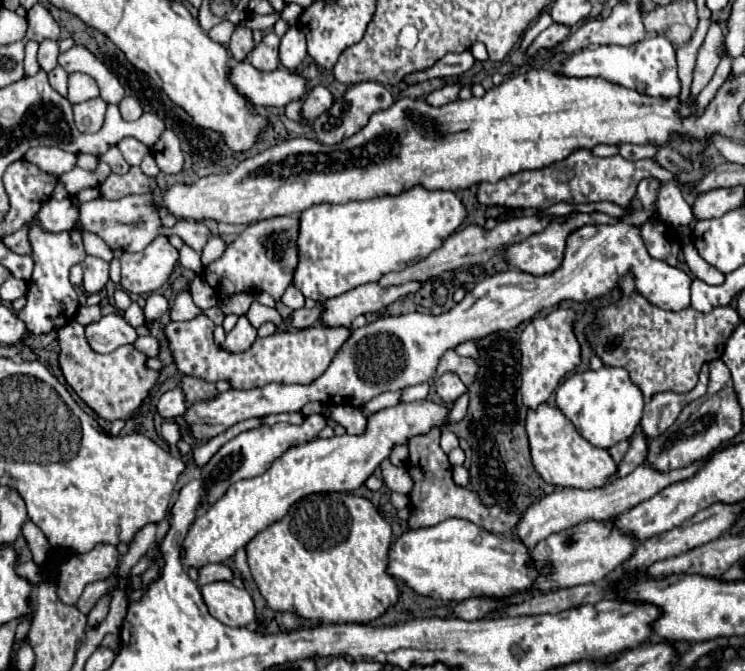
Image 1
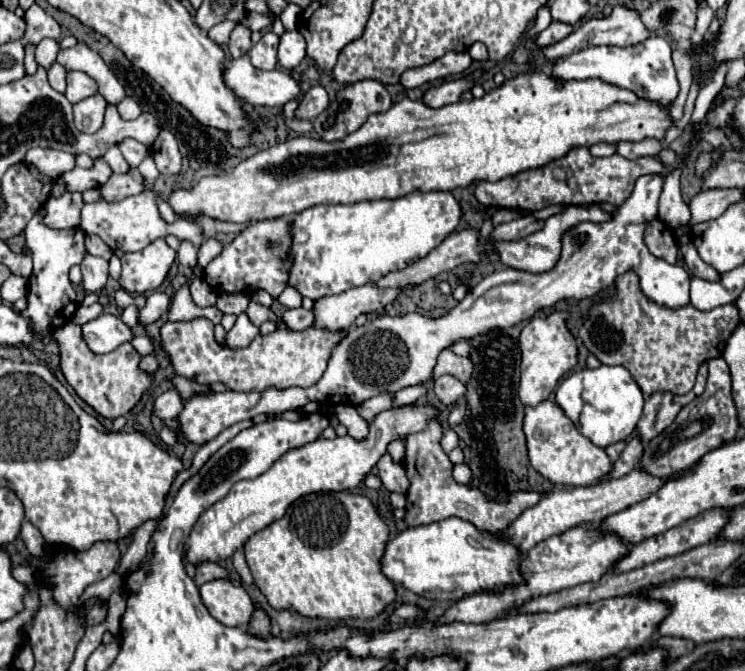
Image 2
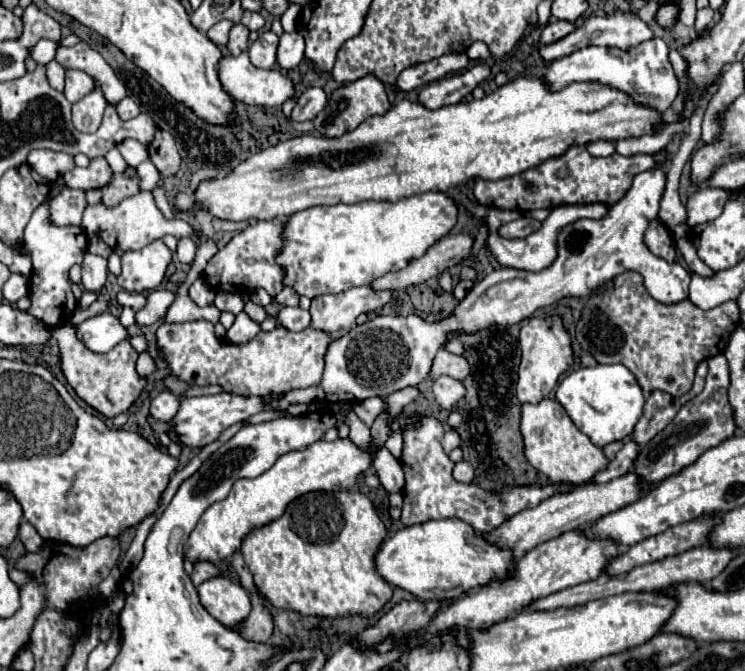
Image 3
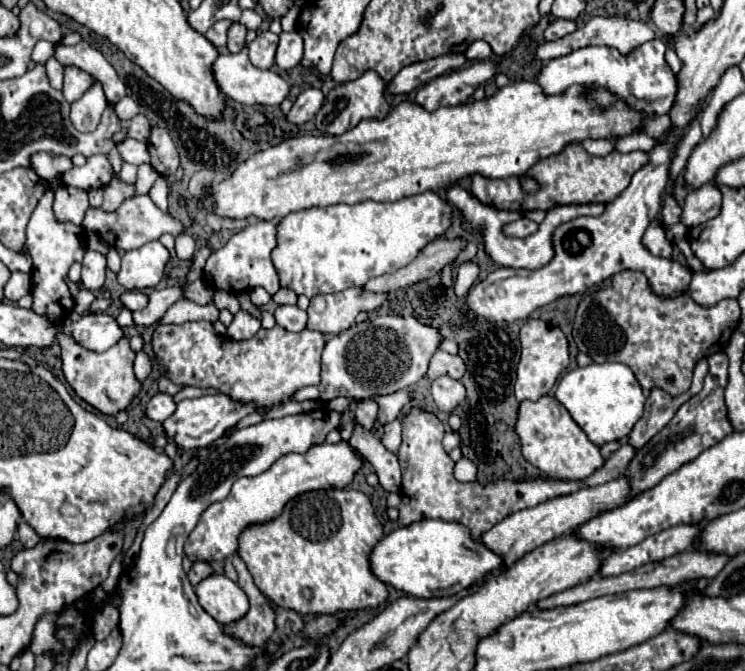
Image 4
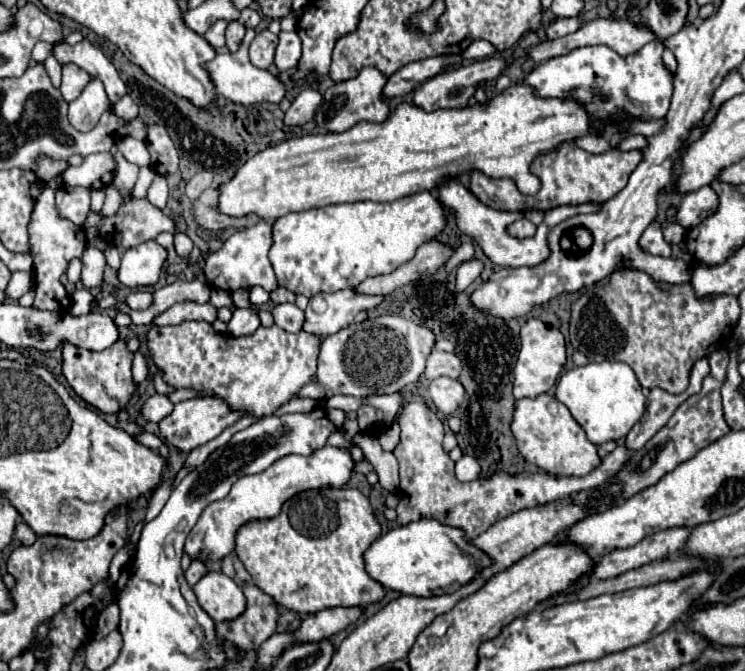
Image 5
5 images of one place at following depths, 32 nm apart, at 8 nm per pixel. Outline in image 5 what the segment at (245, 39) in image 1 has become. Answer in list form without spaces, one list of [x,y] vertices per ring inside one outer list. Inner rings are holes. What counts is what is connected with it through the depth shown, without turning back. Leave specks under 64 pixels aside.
[[[228,22],[228,28],[226,28],[226,46],[230,52],[236,52],[242,38],[244,38],[244,26],[240,22]]]

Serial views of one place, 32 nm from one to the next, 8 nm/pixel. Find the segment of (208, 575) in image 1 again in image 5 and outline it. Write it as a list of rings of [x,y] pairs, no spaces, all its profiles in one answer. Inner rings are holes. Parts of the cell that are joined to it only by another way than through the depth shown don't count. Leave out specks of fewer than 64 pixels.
[[[192,560],[190,568],[184,572],[184,578],[186,578],[186,582],[188,582],[190,586],[194,586],[206,572],[208,572],[208,568],[206,568],[200,560]]]

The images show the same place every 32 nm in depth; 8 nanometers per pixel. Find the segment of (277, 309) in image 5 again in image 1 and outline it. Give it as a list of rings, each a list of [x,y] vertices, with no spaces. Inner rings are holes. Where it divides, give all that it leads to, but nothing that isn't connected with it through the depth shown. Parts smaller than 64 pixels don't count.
[[[300,308],[300,310],[294,310],[290,314],[290,324],[298,330],[304,330],[304,328],[310,328],[310,326],[316,326],[318,324],[318,314],[320,314],[320,308]]]

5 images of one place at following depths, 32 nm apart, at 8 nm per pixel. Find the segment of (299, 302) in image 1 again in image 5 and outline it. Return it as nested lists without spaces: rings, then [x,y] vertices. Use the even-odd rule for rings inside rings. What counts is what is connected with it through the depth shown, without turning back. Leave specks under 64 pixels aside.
[[[276,288],[272,294],[270,294],[270,300],[274,304],[282,304],[282,302],[294,302],[296,300],[296,294],[288,292],[286,288]]]

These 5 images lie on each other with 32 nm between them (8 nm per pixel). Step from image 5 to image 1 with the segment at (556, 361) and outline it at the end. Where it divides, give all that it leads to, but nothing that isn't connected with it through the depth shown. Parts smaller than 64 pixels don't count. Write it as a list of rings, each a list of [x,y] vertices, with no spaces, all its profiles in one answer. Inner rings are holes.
[[[554,310],[544,318],[532,318],[520,336],[522,386],[520,394],[528,408],[538,408],[556,390],[558,382],[580,364],[580,346],[572,332],[576,314],[572,310]]]

